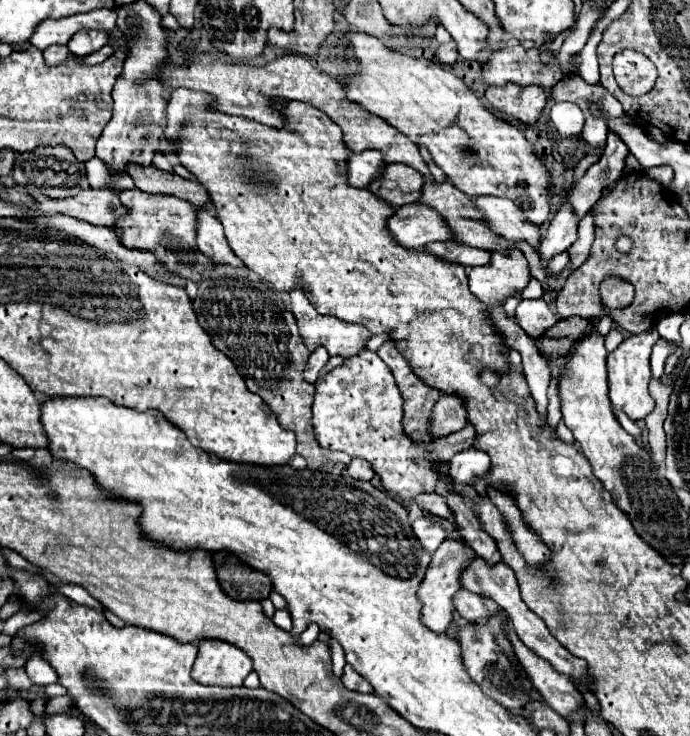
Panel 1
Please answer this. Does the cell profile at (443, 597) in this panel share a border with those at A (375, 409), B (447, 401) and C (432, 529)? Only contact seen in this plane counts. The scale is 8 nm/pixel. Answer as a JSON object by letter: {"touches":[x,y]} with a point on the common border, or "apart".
{"A":{"touches":[469,547]},"B":"apart","C":{"touches":[439,546]}}

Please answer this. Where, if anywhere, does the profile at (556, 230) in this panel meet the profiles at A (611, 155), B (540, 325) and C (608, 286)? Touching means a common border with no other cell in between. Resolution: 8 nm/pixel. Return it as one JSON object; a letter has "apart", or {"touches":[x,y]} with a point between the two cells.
{"A":{"touches":[571,210]},"B":"apart","C":"apart"}

